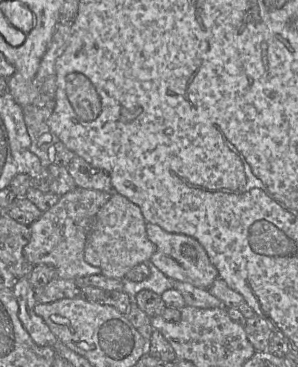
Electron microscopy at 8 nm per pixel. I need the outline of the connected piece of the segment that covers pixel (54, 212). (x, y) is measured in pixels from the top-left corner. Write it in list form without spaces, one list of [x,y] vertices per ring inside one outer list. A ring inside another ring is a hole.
[[[76,187],[60,196],[58,202],[29,225],[31,237],[23,249],[25,259],[32,265],[52,266],[57,278],[75,280],[101,274],[101,269],[85,261],[84,249],[97,212],[111,198],[112,192]]]

